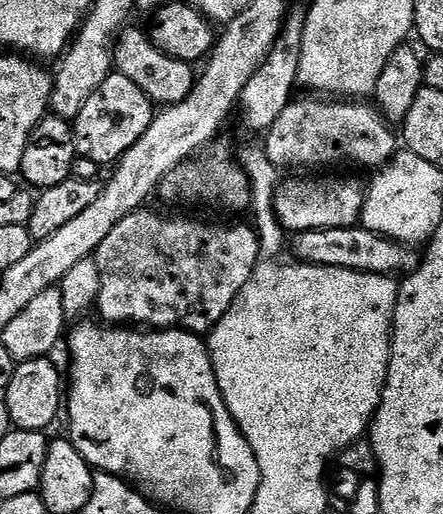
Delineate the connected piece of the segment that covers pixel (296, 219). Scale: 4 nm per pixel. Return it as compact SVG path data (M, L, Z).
M292 178L281 181L276 188L276 218L288 232L313 230L314 228L344 228L360 222L364 207L365 187L362 188L352 178Z

